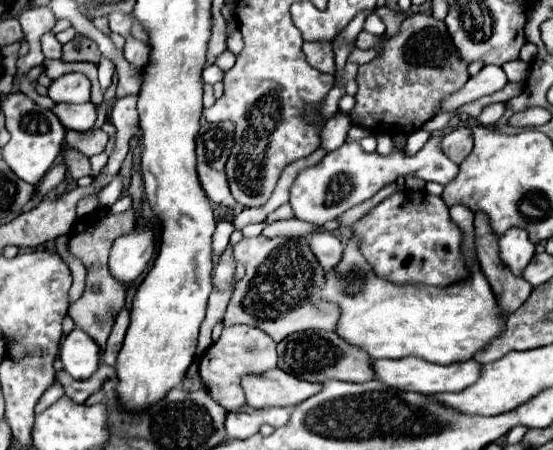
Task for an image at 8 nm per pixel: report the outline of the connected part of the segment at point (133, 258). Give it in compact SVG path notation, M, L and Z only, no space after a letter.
M143 220L133 232L115 240L109 256L109 270L121 282L133 282L155 254L155 228Z

